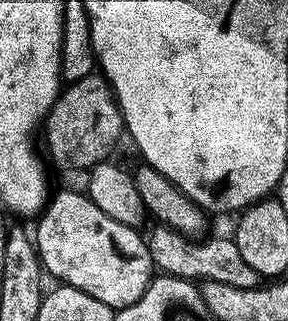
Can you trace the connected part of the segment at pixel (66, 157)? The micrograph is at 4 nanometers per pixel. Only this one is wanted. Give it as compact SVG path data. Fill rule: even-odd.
M92 74L72 80L60 91L54 106L47 114L45 132L47 128L47 144L51 147L51 156L63 168L84 168L90 170L96 164L102 164L108 159L107 156L115 148L115 143L125 132L123 112L119 109L119 102L115 98L115 91L107 82L107 77L102 74Z

